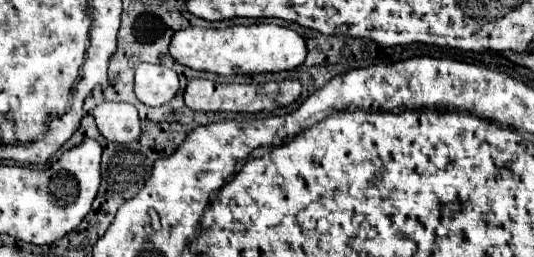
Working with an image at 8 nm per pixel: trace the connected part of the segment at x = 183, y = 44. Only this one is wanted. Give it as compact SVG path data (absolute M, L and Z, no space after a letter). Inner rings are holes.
M236 25L226 29L204 29L188 27L176 31L170 43L170 55L196 71L210 71L218 75L240 75L240 73L274 73L274 71L292 71L300 67L306 59L304 39L280 25Z

